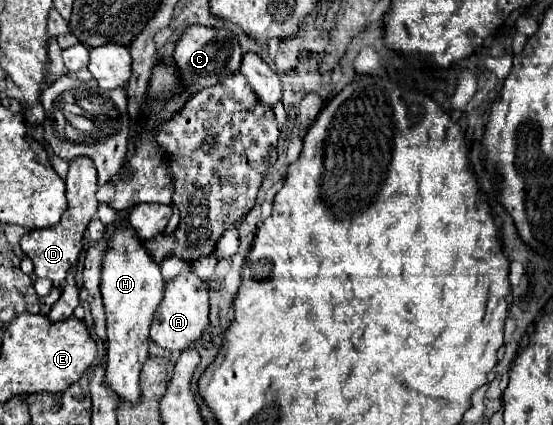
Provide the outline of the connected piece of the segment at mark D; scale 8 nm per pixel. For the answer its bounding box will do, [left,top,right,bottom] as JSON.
[21,156,97,286]

